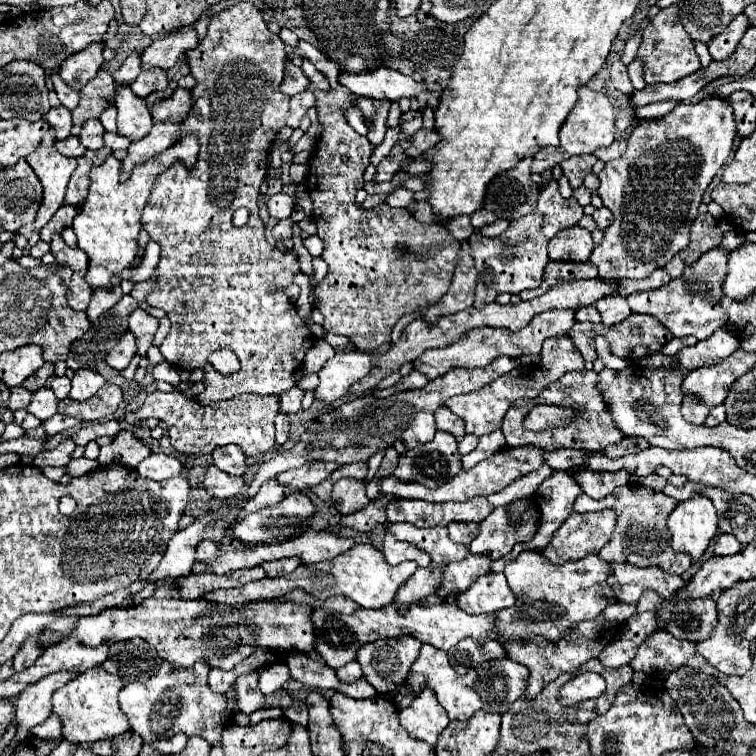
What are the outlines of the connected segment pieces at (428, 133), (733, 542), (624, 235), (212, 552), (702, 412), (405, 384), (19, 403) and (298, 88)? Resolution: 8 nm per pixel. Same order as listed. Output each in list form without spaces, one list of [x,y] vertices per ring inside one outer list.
[[[422,127],[420,131],[414,133],[414,137],[412,137],[412,147],[406,149],[406,155],[408,155],[408,157],[420,157],[420,155],[424,155],[430,147],[434,147],[434,145],[438,143],[438,139],[440,139],[440,135],[438,135],[434,129]]]
[[[720,533],[716,537],[716,543],[714,543],[714,553],[716,555],[736,555],[738,551],[742,551],[742,545],[738,543],[738,539],[734,539],[734,535]]]
[[[708,97],[696,105],[680,103],[660,121],[642,121],[638,127],[632,129],[626,153],[620,159],[608,161],[598,173],[598,195],[602,199],[602,205],[608,207],[614,215],[612,225],[604,231],[604,239],[594,247],[588,259],[592,265],[596,265],[600,279],[644,279],[654,269],[664,267],[678,251],[688,247],[690,227],[698,217],[702,195],[720,171],[720,167],[726,163],[734,139],[736,127],[730,105],[726,103],[726,99],[718,97]]]
[[[202,541],[198,547],[196,547],[196,559],[198,561],[208,561],[208,559],[214,559],[218,553],[218,545],[214,541]]]
[[[686,395],[684,397],[684,417],[690,423],[702,425],[704,419],[708,417],[708,413],[710,413],[710,407],[706,407],[706,403],[702,403],[700,397],[696,397],[696,395]]]
[[[412,371],[408,377],[402,379],[402,391],[404,389],[422,389],[426,383],[428,383],[426,375],[422,375],[418,371]]]
[[[14,387],[10,389],[10,399],[8,399],[8,409],[16,411],[16,409],[26,409],[28,403],[32,399],[32,393],[26,391],[24,387]]]
[[[288,65],[288,75],[286,75],[280,91],[286,95],[298,95],[304,89],[308,89],[308,85],[310,85],[310,79],[302,73],[302,69],[296,65]]]

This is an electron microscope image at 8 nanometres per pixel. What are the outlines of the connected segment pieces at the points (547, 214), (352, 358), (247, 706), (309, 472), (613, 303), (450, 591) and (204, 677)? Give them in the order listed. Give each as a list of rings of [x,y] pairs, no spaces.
[[[550,181],[548,187],[540,191],[540,199],[536,209],[530,215],[524,215],[518,221],[512,221],[510,227],[496,239],[482,237],[474,233],[470,241],[472,257],[478,269],[478,285],[476,285],[476,301],[474,307],[484,307],[496,299],[500,293],[520,293],[524,289],[536,289],[542,283],[542,273],[548,263],[548,241],[562,229],[574,227],[582,219],[582,205],[572,197],[564,199],[558,191],[558,183]]]
[[[362,351],[336,353],[320,369],[320,385],[314,391],[314,397],[326,405],[342,399],[350,385],[360,381],[372,369],[372,357]]]
[[[254,671],[244,673],[234,681],[234,695],[236,695],[238,709],[244,711],[246,715],[264,707],[266,703],[266,697],[258,691],[258,675]]]
[[[308,463],[304,467],[292,469],[292,471],[284,471],[282,475],[278,475],[278,483],[304,491],[306,487],[314,487],[318,483],[322,483],[324,479],[330,477],[330,473],[338,467],[338,463]]]
[[[618,295],[618,299],[600,299],[594,307],[602,315],[602,325],[604,327],[612,327],[612,325],[624,321],[632,313],[630,307],[628,307],[628,301],[620,295]]]
[[[468,555],[462,561],[448,563],[444,567],[442,583],[436,589],[436,595],[440,595],[442,599],[448,595],[458,595],[466,591],[466,587],[470,587],[474,579],[486,573],[490,573],[490,559],[486,559],[484,555]]]
[[[198,661],[192,667],[172,667],[170,663],[162,663],[158,673],[146,683],[124,685],[118,695],[120,709],[126,713],[130,727],[144,739],[144,743],[168,739],[176,733],[186,733],[188,737],[200,735],[216,745],[220,741],[224,721],[228,721],[228,709],[226,697],[214,693],[208,687],[208,673],[208,661]]]

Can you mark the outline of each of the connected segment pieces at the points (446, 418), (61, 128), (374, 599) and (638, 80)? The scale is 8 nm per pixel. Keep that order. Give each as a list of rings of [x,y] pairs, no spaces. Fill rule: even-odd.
[[[440,407],[434,415],[436,415],[436,429],[438,431],[448,431],[448,433],[452,433],[456,437],[456,441],[462,441],[462,437],[464,437],[464,421],[458,415],[454,415],[446,407]]]
[[[60,105],[60,107],[52,107],[44,121],[48,121],[48,125],[56,131],[56,139],[66,139],[70,135],[70,127],[72,127],[72,119],[70,119],[70,111]]]
[[[356,545],[350,551],[342,553],[340,557],[326,561],[326,563],[316,563],[316,565],[302,565],[296,571],[292,571],[290,575],[282,575],[282,577],[266,577],[262,581],[254,581],[248,583],[246,587],[240,589],[222,589],[222,591],[214,591],[214,595],[208,595],[206,599],[210,601],[218,601],[218,603],[226,603],[226,605],[246,605],[250,601],[262,601],[262,599],[280,599],[284,597],[288,591],[292,589],[304,589],[306,593],[314,595],[316,599],[328,599],[334,595],[346,595],[352,601],[356,601],[358,605],[366,607],[366,609],[380,609],[386,607],[388,603],[394,601],[398,589],[406,583],[408,577],[414,575],[414,563],[406,561],[400,563],[398,567],[390,567],[382,555],[382,551],[374,549],[372,545]]]
[[[634,59],[634,63],[628,65],[628,73],[630,73],[630,81],[634,91],[640,91],[646,87],[644,83],[644,71],[642,71],[642,63],[638,63],[638,59]]]

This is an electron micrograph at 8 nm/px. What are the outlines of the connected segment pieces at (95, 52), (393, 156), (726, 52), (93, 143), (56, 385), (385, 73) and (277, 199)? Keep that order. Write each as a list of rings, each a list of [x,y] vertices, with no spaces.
[[[94,43],[86,51],[80,51],[78,55],[70,55],[70,59],[66,59],[60,67],[60,77],[70,87],[80,91],[90,79],[94,79],[98,69],[102,69],[104,65],[102,49],[104,49],[104,43]]]
[[[394,147],[392,153],[388,157],[384,157],[380,161],[380,165],[376,167],[376,175],[374,175],[374,183],[384,183],[390,181],[394,177],[394,173],[400,169],[400,163],[406,159],[406,155],[400,151],[400,147]]]
[[[744,13],[738,15],[738,17],[734,17],[734,19],[730,21],[730,25],[726,27],[726,31],[722,31],[722,35],[716,35],[716,37],[710,41],[710,45],[708,45],[710,55],[712,55],[716,61],[728,59],[728,57],[734,53],[738,41],[742,39],[742,35],[746,33],[746,29],[748,29],[750,25],[752,25],[752,23],[750,23],[750,19],[748,19]]]
[[[90,119],[84,123],[78,139],[80,143],[86,147],[86,149],[100,149],[104,143],[102,143],[102,135],[104,135],[104,127],[98,119]]]
[[[54,377],[52,383],[50,383],[50,389],[54,391],[54,395],[62,401],[68,397],[68,391],[70,391],[70,379],[68,377]]]
[[[378,67],[374,71],[364,71],[356,75],[340,71],[338,83],[348,87],[354,95],[370,99],[390,99],[390,101],[398,101],[402,97],[414,97],[420,91],[426,91],[424,83],[416,83],[412,77],[406,77],[386,67]]]
[[[276,193],[268,199],[268,211],[270,211],[270,217],[274,219],[286,219],[292,215],[294,211],[294,197],[286,195],[286,193]]]

